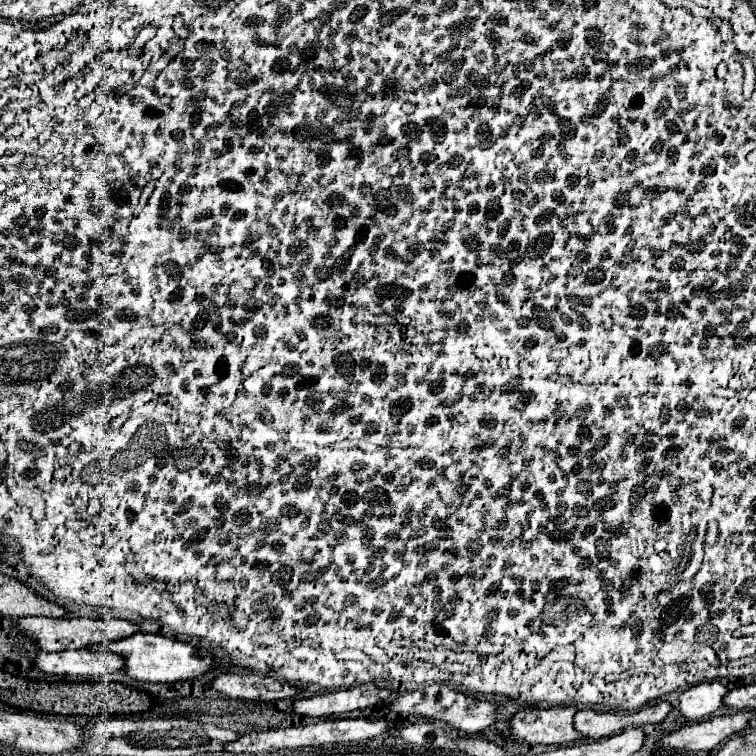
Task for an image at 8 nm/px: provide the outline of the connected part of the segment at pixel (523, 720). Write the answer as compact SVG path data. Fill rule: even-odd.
M553 706L553 708L525 708L517 712L511 720L511 730L517 740L525 740L527 744L569 744L581 738L581 734L573 728L573 716L577 706Z

